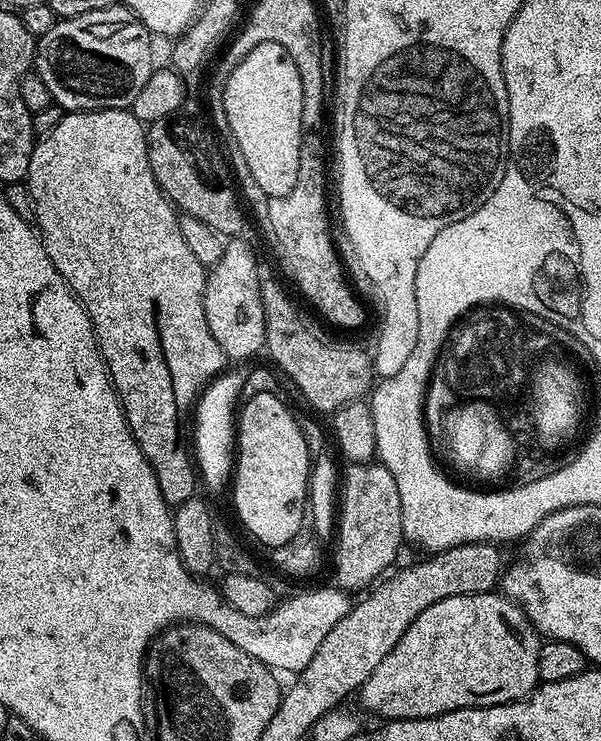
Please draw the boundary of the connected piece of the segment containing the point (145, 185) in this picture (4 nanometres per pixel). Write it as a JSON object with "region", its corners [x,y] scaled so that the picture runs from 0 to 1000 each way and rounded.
{"region":[[[163,146],[158,151],[108,150],[105,159],[90,170],[90,175],[72,179],[55,193],[50,208],[50,224],[43,247],[57,267],[60,279],[58,306],[73,329],[83,354],[90,354],[90,364],[103,370],[113,383],[113,390],[126,398],[128,405],[140,412],[160,452],[160,463],[166,466],[166,479],[180,493],[180,505],[186,509],[186,521],[200,537],[200,548],[206,552],[206,563],[213,565],[213,579],[230,596],[236,613],[250,623],[256,640],[263,645],[263,661],[270,661],[270,672],[281,683],[298,683],[303,677],[321,673],[328,668],[329,636],[316,609],[316,594],[306,590],[306,578],[300,574],[300,556],[318,557],[323,543],[333,538],[334,530],[376,497],[373,474],[356,462],[356,451],[349,451],[349,440],[343,440],[343,418],[339,417],[339,381],[343,362],[323,348],[319,339],[309,333],[300,309],[300,291],[295,282],[273,266],[273,258],[263,251],[246,217],[246,179],[241,169],[233,166],[211,146]]]}

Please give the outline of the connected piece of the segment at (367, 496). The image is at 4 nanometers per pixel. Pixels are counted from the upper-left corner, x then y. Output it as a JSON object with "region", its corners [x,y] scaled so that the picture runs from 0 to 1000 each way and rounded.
{"region":[[[592,623],[581,632],[586,633],[572,642],[572,665],[562,669],[556,788],[586,802],[591,794],[611,795],[654,765],[651,761],[657,758],[666,734],[671,735],[674,727],[669,715],[669,672],[662,672],[662,650],[656,650],[656,640],[649,640],[649,634],[642,634],[642,629],[631,623]]]}

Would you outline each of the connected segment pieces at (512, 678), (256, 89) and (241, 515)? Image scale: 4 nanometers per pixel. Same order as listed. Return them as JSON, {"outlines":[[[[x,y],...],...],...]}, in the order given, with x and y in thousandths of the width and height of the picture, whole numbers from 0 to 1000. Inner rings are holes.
{"outlines":[[[[820,796],[817,799],[782,802],[780,804],[735,807],[735,812],[722,812],[722,818],[709,818],[709,823],[702,823],[702,829],[696,829],[696,834],[689,834],[689,839],[682,839],[676,856],[669,856],[669,861],[662,861],[662,872],[656,872],[656,877],[649,877],[649,883],[642,883],[642,888],[636,888],[636,893],[629,893],[629,904],[622,904],[622,910],[616,910],[612,919],[599,927],[596,943],[622,965],[639,966],[632,969],[641,973],[700,972],[702,969],[734,966],[744,961],[769,958],[770,955],[807,955],[809,953],[847,950],[857,945],[872,943],[900,922],[900,915],[895,910],[895,883],[899,881],[900,868],[902,860],[894,853],[892,846],[879,838],[877,829],[867,826],[865,819],[854,810],[847,810],[844,804],[830,798]]],[[[436,57],[429,62],[423,62],[423,67],[406,70],[399,77],[396,89],[386,93],[379,101],[379,109],[373,112],[373,142],[376,143],[376,165],[379,166],[378,177],[386,178],[391,198],[403,202],[403,213],[409,213],[409,224],[416,224],[416,235],[423,235],[423,246],[429,246],[436,251],[436,256],[448,267],[454,265],[468,265],[469,262],[483,262],[483,256],[489,256],[489,246],[496,246],[496,221],[498,205],[509,184],[509,174],[502,165],[502,105],[496,100],[496,89],[489,89],[489,78],[483,78],[483,73],[476,73],[476,67],[469,62],[463,62],[463,57]]],[[[431,529],[423,532],[423,537],[406,540],[403,549],[396,556],[396,609],[389,615],[389,646],[383,655],[383,668],[386,667],[386,680],[393,684],[393,696],[406,706],[406,713],[428,729],[433,734],[441,734],[446,742],[469,737],[476,731],[483,731],[483,726],[489,726],[489,721],[496,721],[499,713],[507,711],[509,702],[506,702],[506,679],[516,671],[512,660],[512,603],[509,602],[509,591],[502,591],[502,580],[499,579],[499,570],[494,557],[486,557],[476,547],[466,541],[468,536],[458,529]]]]}

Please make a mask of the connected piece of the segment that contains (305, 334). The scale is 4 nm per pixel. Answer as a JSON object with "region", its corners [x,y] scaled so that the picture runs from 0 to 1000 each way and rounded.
{"region":[[[441,377],[433,385],[439,414],[439,462],[443,476],[461,491],[468,503],[486,511],[486,518],[506,533],[506,540],[527,557],[557,559],[569,548],[591,540],[606,540],[622,522],[622,498],[617,479],[579,464],[551,464],[506,439],[493,410],[458,383]]]}

